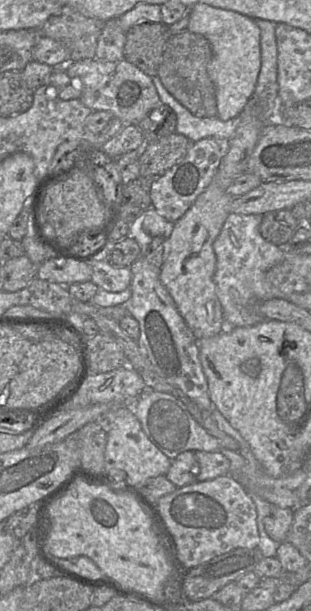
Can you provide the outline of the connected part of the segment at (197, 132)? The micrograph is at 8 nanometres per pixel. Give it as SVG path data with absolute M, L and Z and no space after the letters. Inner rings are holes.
M151 77L161 101L170 107L177 117L176 132L186 136L191 142L214 137L229 139L239 124L239 117L222 121L215 117L194 116L175 99L163 86L159 77Z

